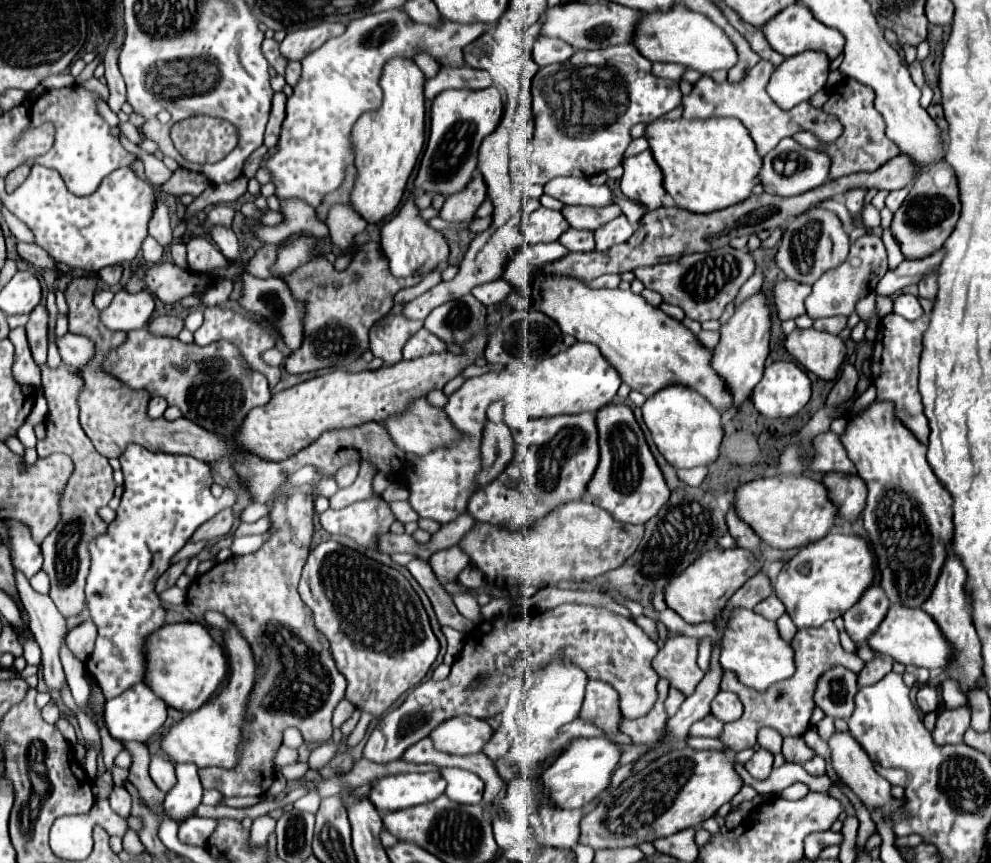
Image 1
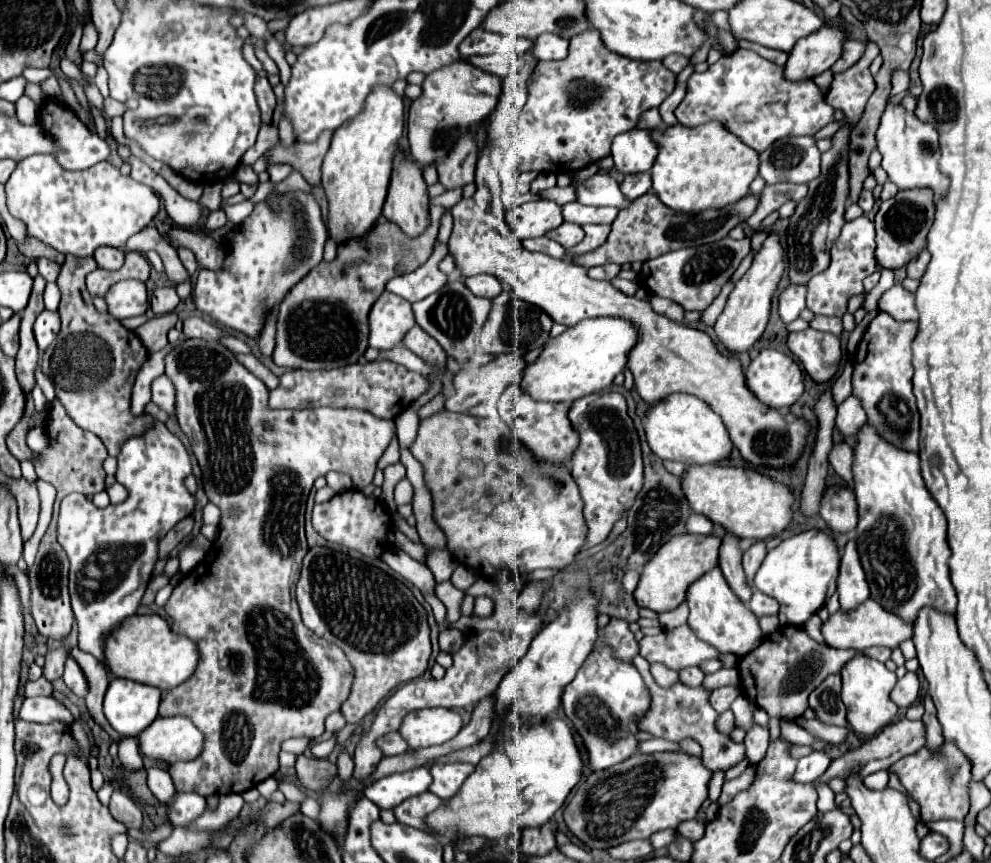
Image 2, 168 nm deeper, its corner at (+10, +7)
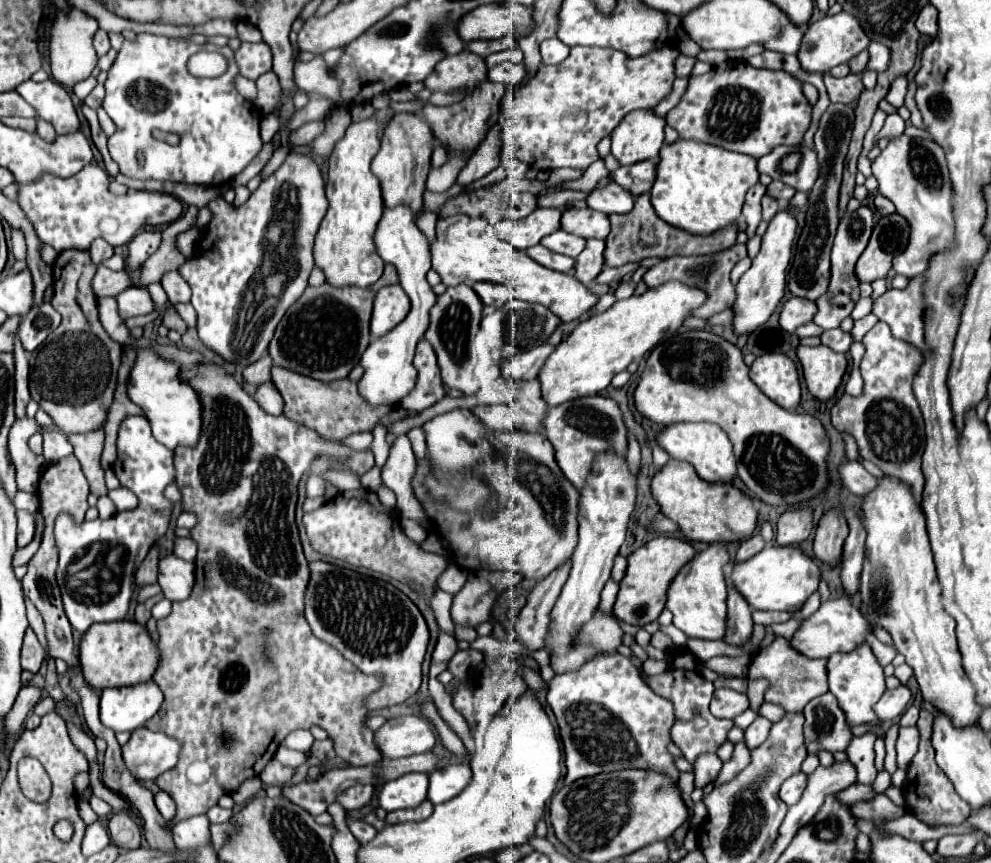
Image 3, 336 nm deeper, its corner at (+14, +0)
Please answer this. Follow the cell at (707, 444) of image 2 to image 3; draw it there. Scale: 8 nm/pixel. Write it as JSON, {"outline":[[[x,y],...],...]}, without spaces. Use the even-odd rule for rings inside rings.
{"outline":[[[672,423],[656,435],[658,447],[662,447],[672,459],[690,463],[696,473],[706,481],[726,481],[732,483],[736,475],[736,461],[732,453],[732,443],[726,431],[714,423]]]}

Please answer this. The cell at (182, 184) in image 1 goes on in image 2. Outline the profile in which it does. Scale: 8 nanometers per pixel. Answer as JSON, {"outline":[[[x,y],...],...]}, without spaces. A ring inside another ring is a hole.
{"outline":[[[34,154],[18,162],[16,170],[6,182],[6,196],[8,196],[8,210],[12,216],[20,218],[28,226],[28,236],[36,236],[44,244],[56,248],[62,254],[74,256],[92,256],[100,246],[114,246],[124,248],[124,242],[146,228],[154,216],[160,212],[160,198],[158,194],[130,176],[122,176],[118,168],[110,162],[98,162],[88,170],[68,172],[56,164],[56,158],[50,154]]]}

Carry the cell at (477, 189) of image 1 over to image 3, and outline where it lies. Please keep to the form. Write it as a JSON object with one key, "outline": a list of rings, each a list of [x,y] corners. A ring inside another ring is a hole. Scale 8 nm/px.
{"outline":[[[486,81],[482,83],[480,91],[468,95],[466,99],[446,105],[446,107],[434,107],[426,105],[424,107],[424,117],[432,129],[432,135],[448,149],[448,155],[462,155],[462,157],[472,157],[480,143],[484,141],[486,133],[498,123],[500,119],[500,103],[506,95],[506,85]]]}

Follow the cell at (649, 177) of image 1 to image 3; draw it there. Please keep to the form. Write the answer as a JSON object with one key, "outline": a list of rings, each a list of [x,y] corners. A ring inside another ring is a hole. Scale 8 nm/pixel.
{"outline":[[[652,109],[632,111],[628,119],[612,131],[612,155],[620,165],[632,165],[658,157],[660,147],[664,145],[664,125],[662,117],[656,117]]]}

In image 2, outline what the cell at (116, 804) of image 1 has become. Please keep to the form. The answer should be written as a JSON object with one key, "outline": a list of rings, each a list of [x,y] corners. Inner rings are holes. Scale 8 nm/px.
{"outline":[[[116,790],[110,800],[110,812],[118,822],[124,822],[126,828],[142,828],[142,810],[140,806],[124,792]]]}

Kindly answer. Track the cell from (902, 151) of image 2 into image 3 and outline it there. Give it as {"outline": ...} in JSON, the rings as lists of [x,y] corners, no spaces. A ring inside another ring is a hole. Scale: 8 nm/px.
{"outline":[[[906,135],[890,137],[886,149],[872,163],[874,177],[878,179],[878,191],[888,197],[900,215],[910,221],[912,235],[908,247],[894,259],[894,271],[912,279],[926,271],[930,253],[946,251],[952,247],[952,209],[950,209],[950,179],[944,159],[944,151],[930,139],[912,139]],[[934,179],[934,181],[928,181]],[[938,179],[938,181],[936,181]]]}

